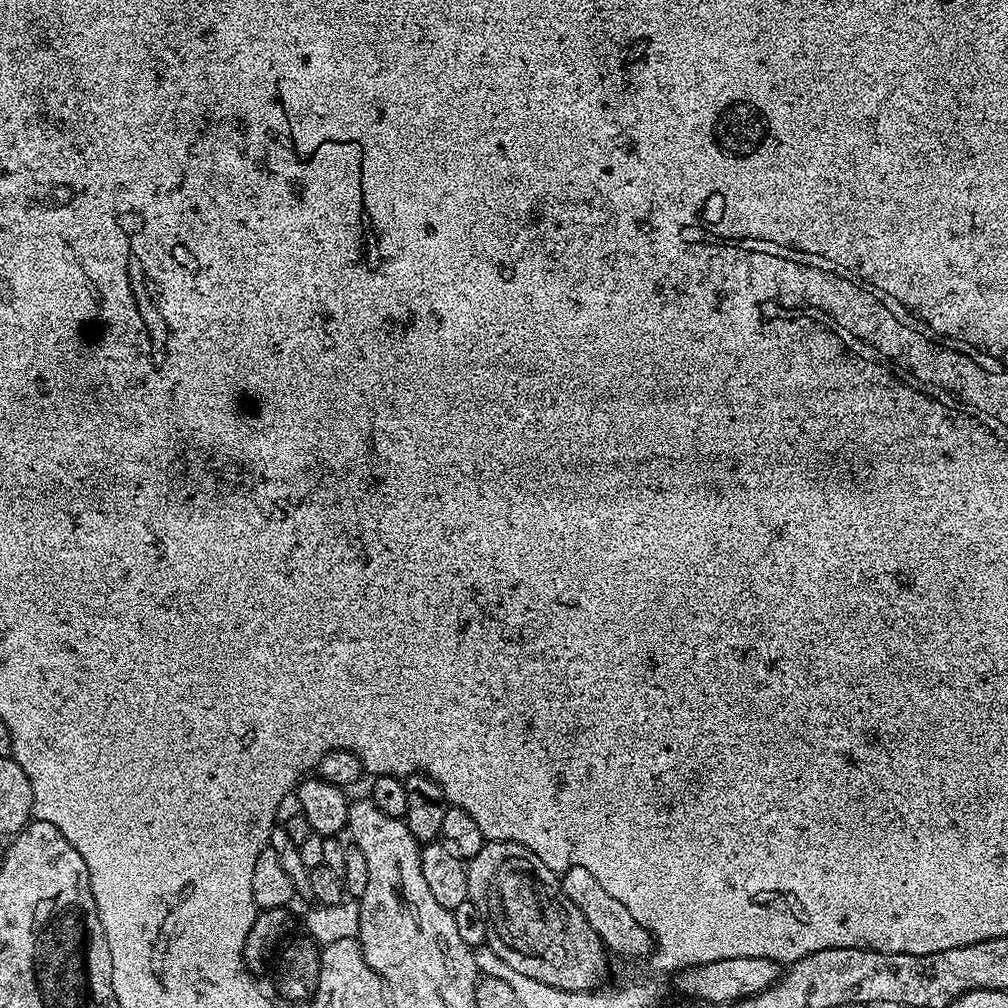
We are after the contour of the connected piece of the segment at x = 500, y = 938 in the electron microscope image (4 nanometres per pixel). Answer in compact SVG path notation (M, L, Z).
M489 840L482 846L482 850L478 850L478 854L473 860L467 861L466 867L468 870L468 899L474 906L478 906L478 910L482 910L482 918L486 918L488 923L487 947L492 948L498 958L502 958L502 961L512 966L514 970L518 970L519 973L526 974L527 977L534 978L535 981L545 983L547 986L556 987L558 990L591 992L603 985L600 983L608 976L610 953L605 948L602 938L598 938L598 934L594 934L594 930L590 930L590 922L586 922L586 918L582 918L582 910L578 910L578 906L574 906L574 902L570 902L570 898L561 894L561 881L558 879L557 873L546 866L546 862L539 860L535 854L526 850L526 846L521 844L515 844L509 840Z

